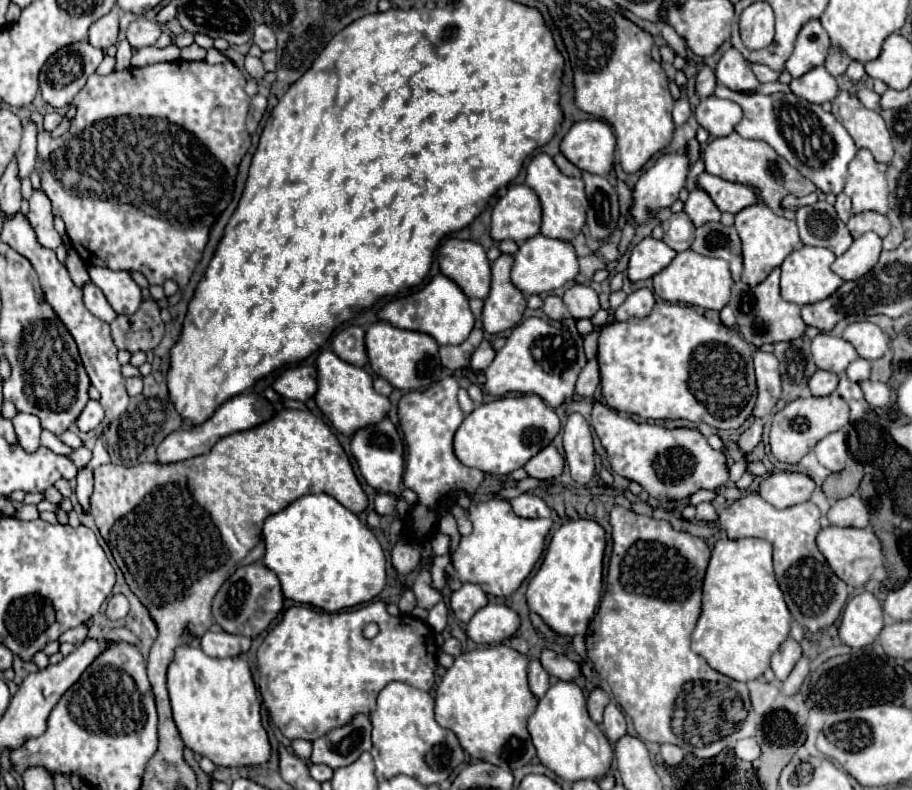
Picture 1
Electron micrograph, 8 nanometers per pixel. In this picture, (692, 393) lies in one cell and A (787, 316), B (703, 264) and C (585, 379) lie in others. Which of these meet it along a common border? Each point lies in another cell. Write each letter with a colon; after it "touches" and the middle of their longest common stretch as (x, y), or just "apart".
A: touches (744, 338)
B: touches (688, 304)
C: touches (599, 373)

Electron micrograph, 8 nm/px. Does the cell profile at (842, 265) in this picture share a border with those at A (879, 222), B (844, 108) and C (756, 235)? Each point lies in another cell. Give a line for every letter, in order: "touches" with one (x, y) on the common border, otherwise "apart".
A: touches (867, 232)
B: apart
C: apart

